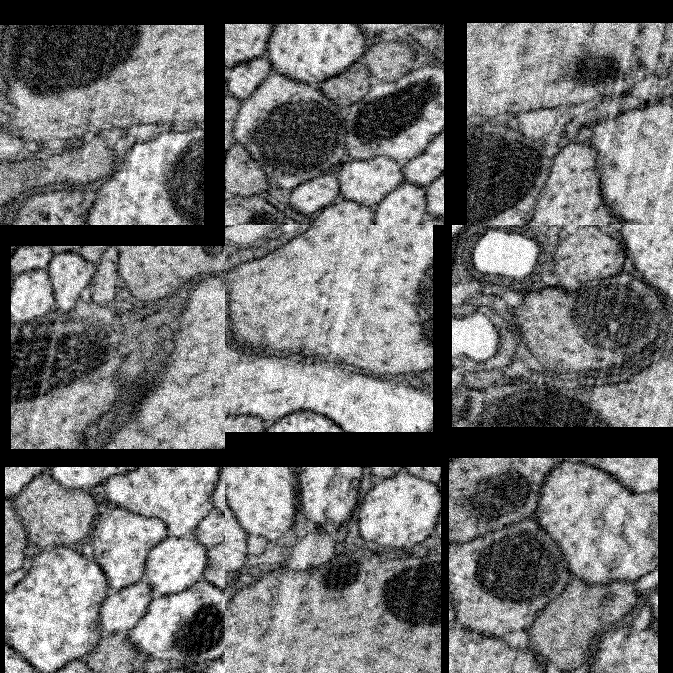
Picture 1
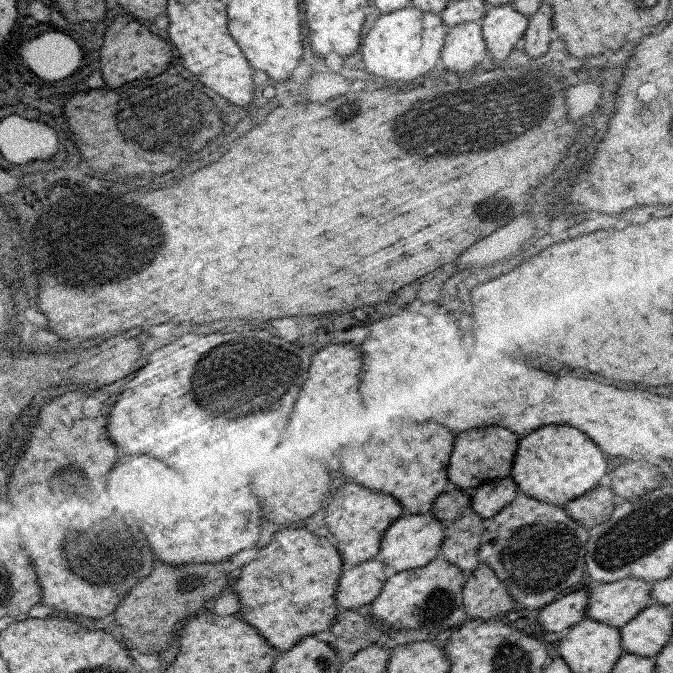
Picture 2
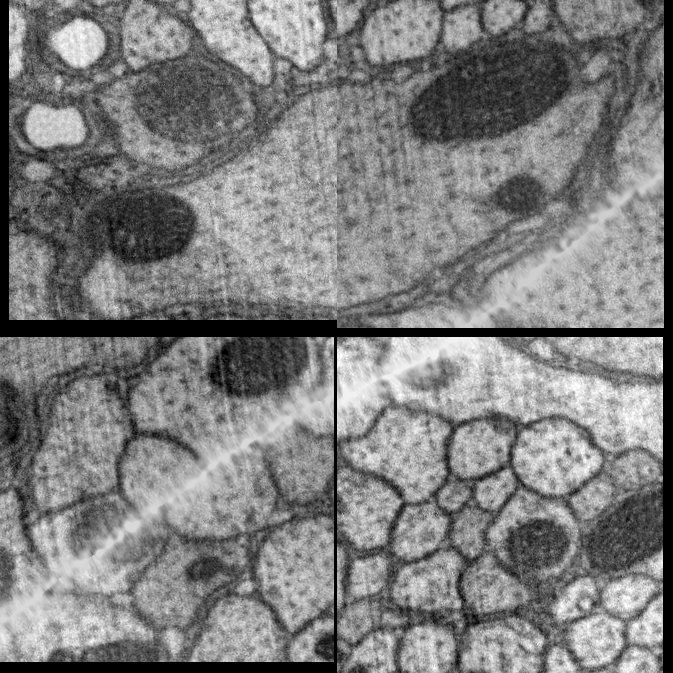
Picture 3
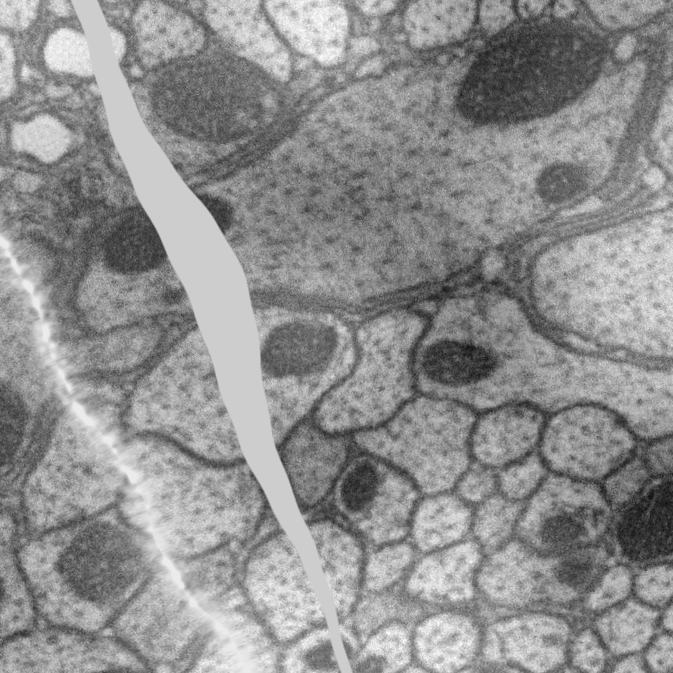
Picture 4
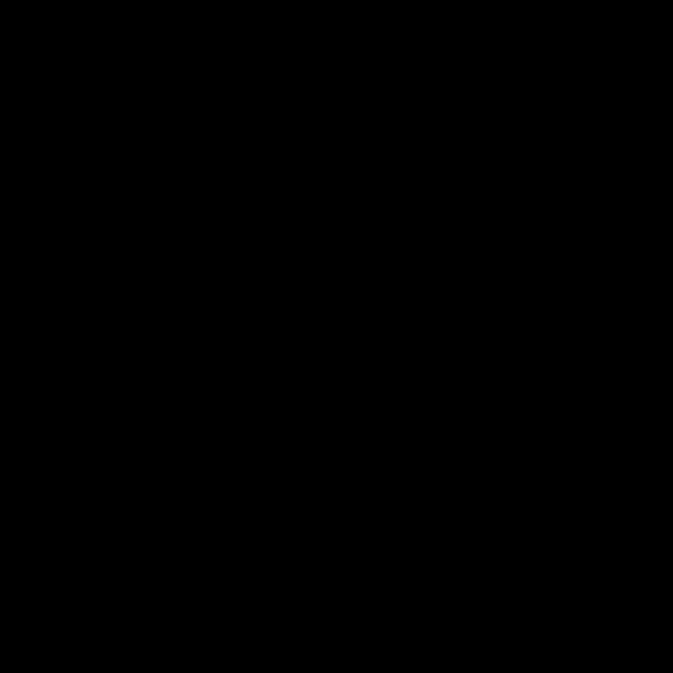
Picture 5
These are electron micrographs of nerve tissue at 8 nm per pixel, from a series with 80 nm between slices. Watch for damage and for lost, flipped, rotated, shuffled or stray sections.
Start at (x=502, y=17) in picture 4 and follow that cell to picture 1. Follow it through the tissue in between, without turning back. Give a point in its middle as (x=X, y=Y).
(x=30, y=297)

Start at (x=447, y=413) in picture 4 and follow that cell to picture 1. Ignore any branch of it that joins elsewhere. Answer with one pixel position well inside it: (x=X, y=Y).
(x=176, y=488)

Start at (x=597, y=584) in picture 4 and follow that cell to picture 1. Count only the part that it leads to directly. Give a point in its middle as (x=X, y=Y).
(x=315, y=194)

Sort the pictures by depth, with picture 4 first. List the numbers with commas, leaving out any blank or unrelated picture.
4, 3, 2, 1

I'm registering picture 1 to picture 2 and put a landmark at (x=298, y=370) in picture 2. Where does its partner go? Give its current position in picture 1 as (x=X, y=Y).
(x=548, y=165)

